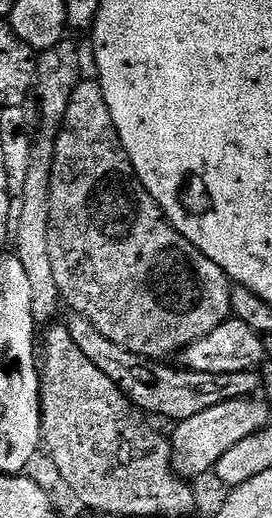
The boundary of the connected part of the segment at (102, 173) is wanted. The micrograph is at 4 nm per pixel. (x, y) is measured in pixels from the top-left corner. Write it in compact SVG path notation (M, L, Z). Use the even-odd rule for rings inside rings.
M81 81L74 89L54 149L54 169L50 177L49 205L52 232L50 233L48 249L50 265L54 267L54 281L60 290L61 300L67 306L69 303L75 314L80 315L86 321L90 321L90 325L94 325L94 329L98 329L98 333L102 337L110 337L110 341L114 341L114 345L122 345L126 349L130 349L130 353L143 355L145 359L164 361L169 358L167 355L172 355L175 351L176 354L183 353L190 344L206 337L206 333L214 333L214 329L218 329L218 325L222 325L228 320L232 315L231 293L233 284L224 270L218 265L214 265L212 259L205 257L193 243L186 241L186 237L182 237L179 231L172 228L172 224L165 219L164 212L160 210L154 197L140 184L140 178L136 175L136 170L132 167L128 154L120 146L120 138L114 129L114 121L108 112L106 97L102 97L99 82L91 82Z

